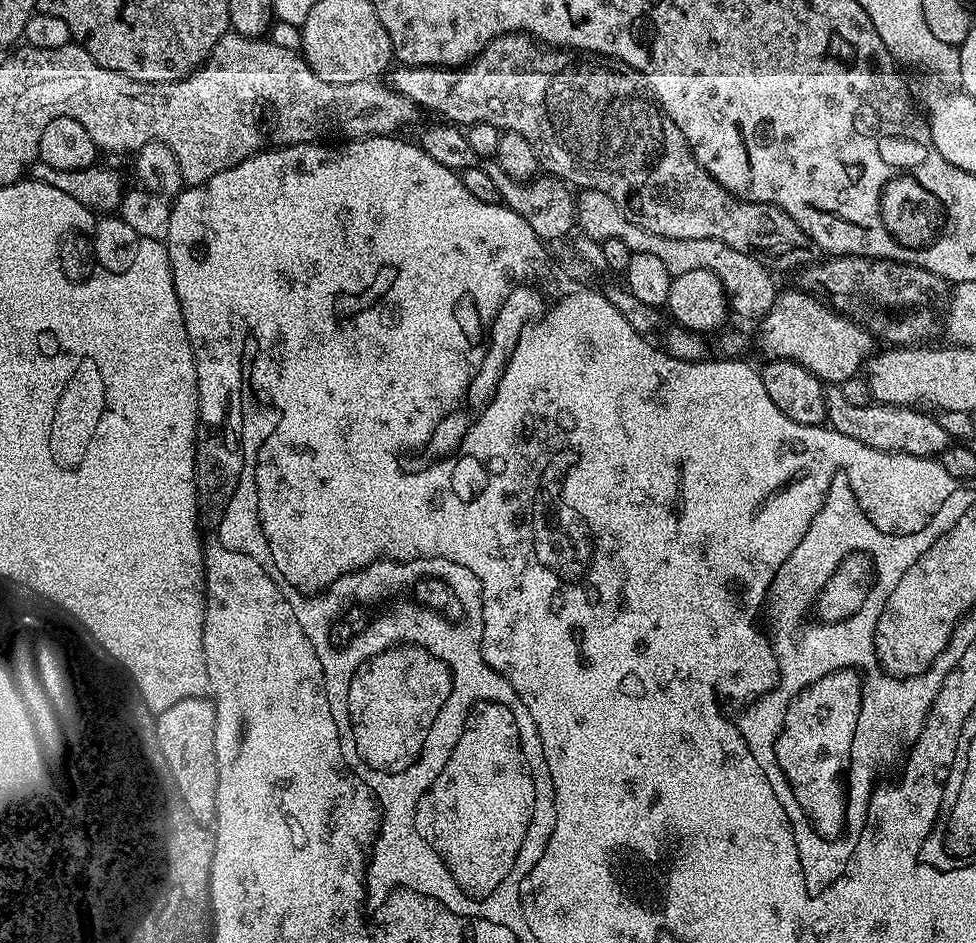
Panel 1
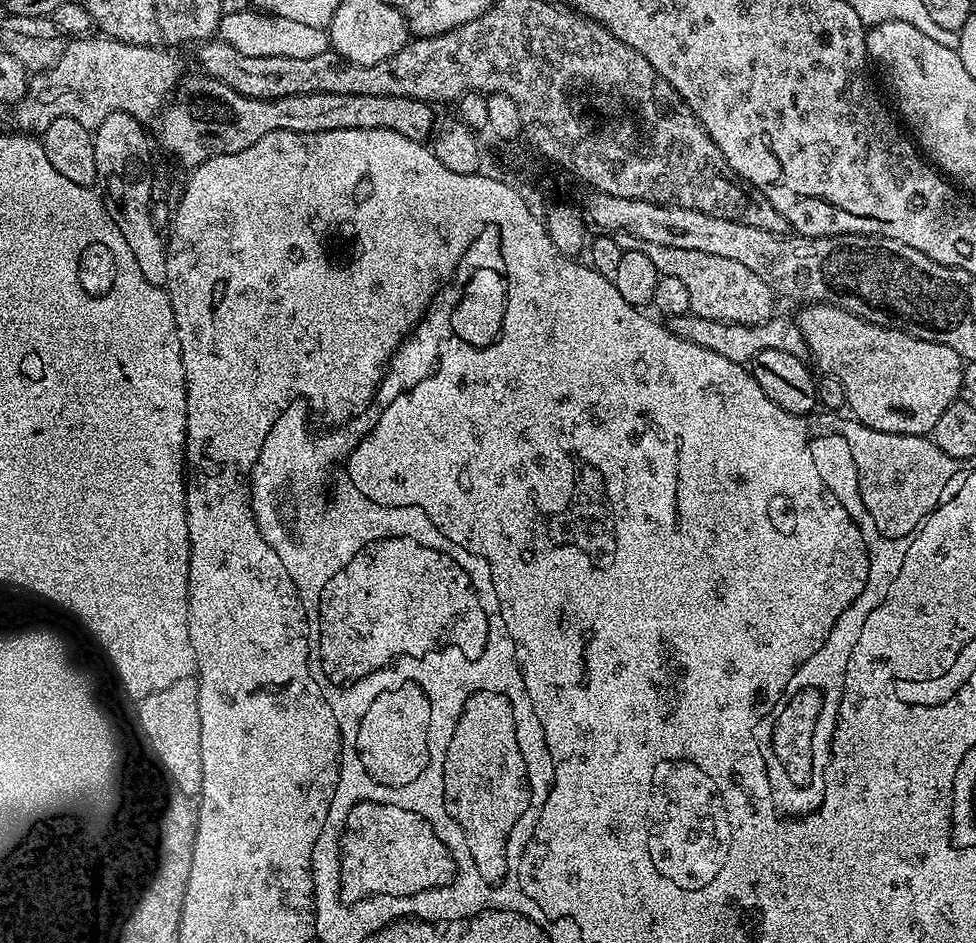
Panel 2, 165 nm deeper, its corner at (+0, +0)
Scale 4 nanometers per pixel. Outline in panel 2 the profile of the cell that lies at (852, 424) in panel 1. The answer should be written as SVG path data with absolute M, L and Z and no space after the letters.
M688 313L669 317L668 327L680 338L694 342L695 345L702 346L703 349L714 351L714 354L719 354L722 358L743 365L751 363L753 357L762 350L781 350L788 354L794 354L800 359L809 353L799 323L793 317L790 319L780 316L780 314L774 314L764 323L751 325L718 322L716 319L706 319Z

